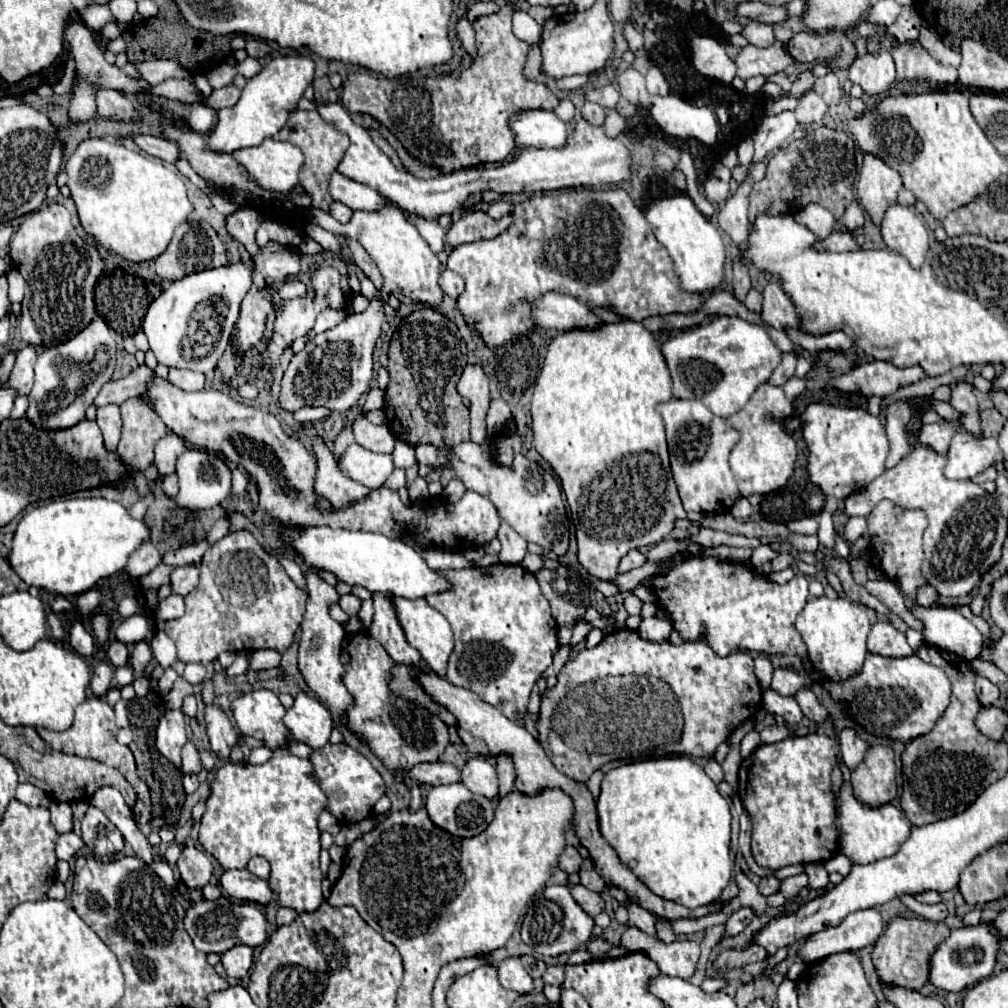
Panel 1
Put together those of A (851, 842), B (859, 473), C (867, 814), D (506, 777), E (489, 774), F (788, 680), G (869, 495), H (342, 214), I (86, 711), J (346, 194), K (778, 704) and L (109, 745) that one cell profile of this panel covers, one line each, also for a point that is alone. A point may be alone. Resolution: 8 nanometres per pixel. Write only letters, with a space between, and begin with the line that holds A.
A C
B
D
E
F
G
H
I L
J
K

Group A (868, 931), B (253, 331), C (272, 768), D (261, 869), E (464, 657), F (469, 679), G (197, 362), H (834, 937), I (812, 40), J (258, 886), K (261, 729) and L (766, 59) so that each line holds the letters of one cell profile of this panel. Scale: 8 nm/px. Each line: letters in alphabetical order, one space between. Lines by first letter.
A H
B
C
D
E F
G
I
J
K
L

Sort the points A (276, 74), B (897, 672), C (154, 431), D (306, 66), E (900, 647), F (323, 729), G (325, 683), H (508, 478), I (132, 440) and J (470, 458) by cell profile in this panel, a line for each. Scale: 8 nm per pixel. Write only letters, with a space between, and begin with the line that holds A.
A D
B
C I
E
F
G
H J

